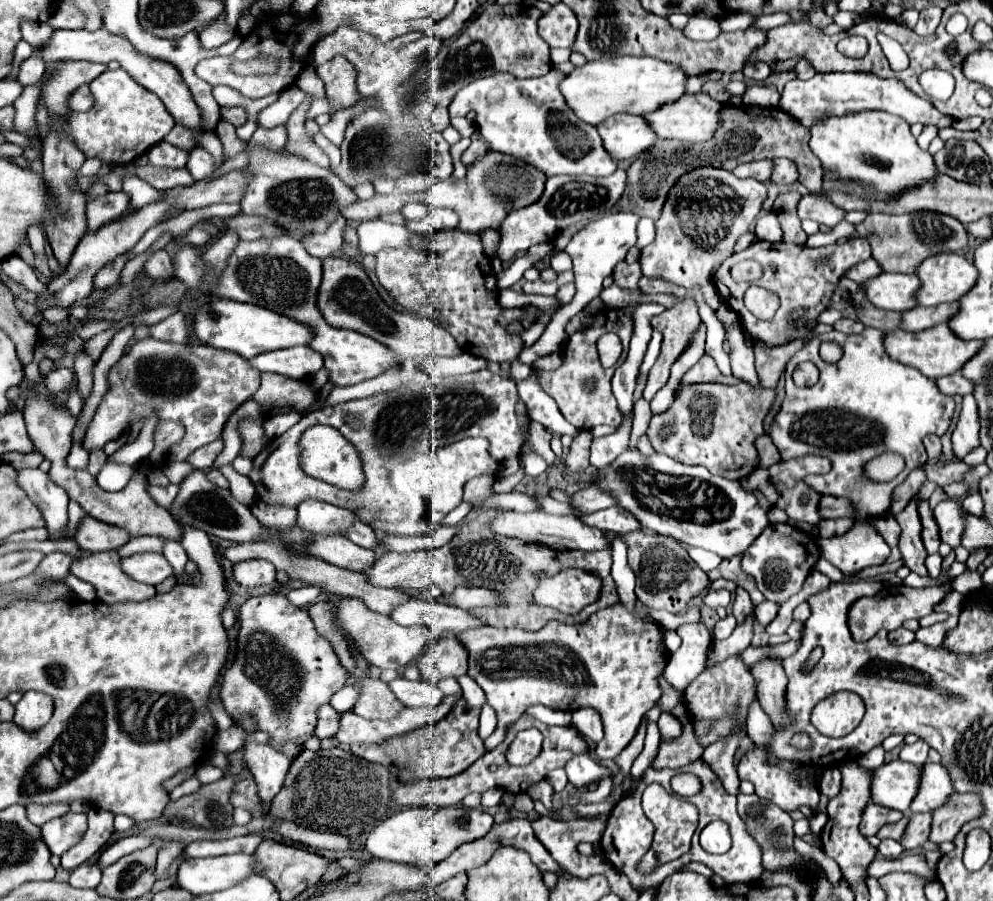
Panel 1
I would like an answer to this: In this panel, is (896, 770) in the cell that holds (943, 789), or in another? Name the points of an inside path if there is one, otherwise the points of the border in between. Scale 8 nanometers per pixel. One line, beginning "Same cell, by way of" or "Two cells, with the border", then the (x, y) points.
Two cells, with the border (909, 812), (910, 805), (912, 804), (912, 801), (914, 801), (914, 799), (916, 798), (916, 795), (919, 791), (919, 782), (922, 776), (923, 764)

